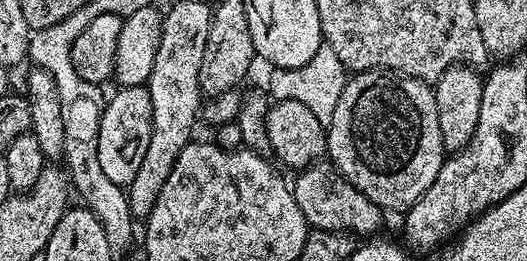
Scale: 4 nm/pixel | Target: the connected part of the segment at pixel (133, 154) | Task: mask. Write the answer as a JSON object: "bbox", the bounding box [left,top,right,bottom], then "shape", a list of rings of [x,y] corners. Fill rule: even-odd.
{"bbox":[98,85,152,188],"shape":[[[147,85],[126,86],[117,91],[113,98],[111,95],[107,99],[102,124],[98,128],[98,160],[102,164],[102,172],[106,172],[114,184],[126,188],[134,176],[138,176],[142,156],[146,156],[146,148],[150,148],[152,109]]]}

